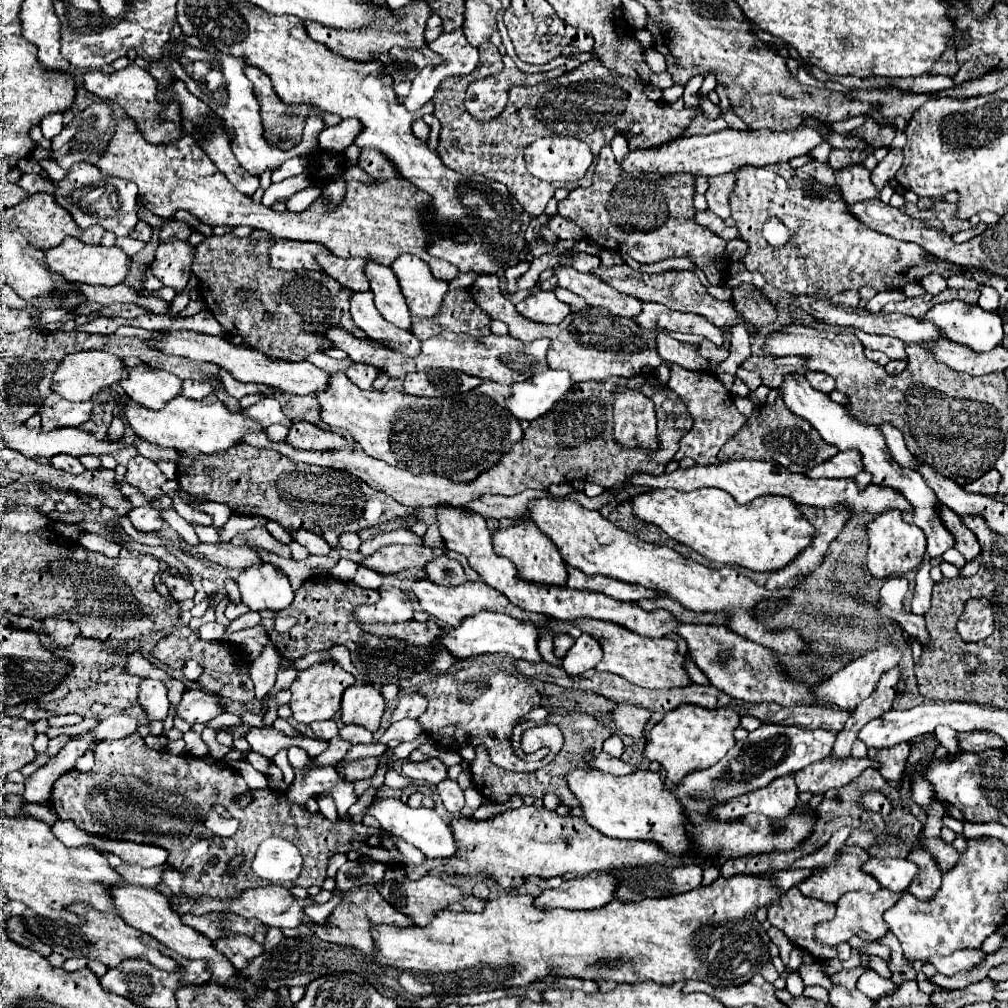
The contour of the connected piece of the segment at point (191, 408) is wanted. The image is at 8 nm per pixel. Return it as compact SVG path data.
M211 393L199 401L185 399L185 397L173 397L173 401L167 401L159 411L145 409L143 405L137 405L131 399L121 399L121 405L125 405L123 415L127 425L135 435L141 439L159 445L159 447L171 447L171 449L197 449L201 453L217 453L225 451L241 441L247 429L263 431L255 421L245 417L243 413L231 413L227 407Z

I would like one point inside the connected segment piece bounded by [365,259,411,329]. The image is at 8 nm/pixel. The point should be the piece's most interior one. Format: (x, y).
(388, 300)

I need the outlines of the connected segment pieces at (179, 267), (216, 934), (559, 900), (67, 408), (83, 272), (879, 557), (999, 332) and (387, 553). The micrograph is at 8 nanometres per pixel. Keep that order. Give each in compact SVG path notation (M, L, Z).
M169 237L163 241L155 253L155 261L151 273L167 287L175 291L183 291L191 277L195 247L189 241L181 241L177 237Z
M185 913L181 915L181 923L197 929L201 935L209 937L211 941L227 935L237 935L237 933L253 937L255 929L259 927L259 921L245 919L235 913L205 913L205 915Z
M605 873L565 881L557 889L545 889L535 897L537 909L599 909L613 901L617 879Z
M51 393L41 409L41 429L43 431L53 431L59 427L79 427L91 417L93 401L81 401L81 403L71 403L65 401L63 397L57 397L57 393Z
M67 237L61 241L61 245L43 251L45 263L53 273L65 277L65 281L71 283L87 283L87 285L117 285L125 281L129 273L129 257L119 247L101 247L101 245L85 245L75 237Z
M885 511L877 515L877 519L869 525L869 553L867 553L867 569L877 579L901 577L907 571L913 571L921 565L925 557L925 535L915 525L909 525L901 519L901 513Z
M947 301L947 303L939 303L935 307L931 307L925 317L921 321L929 321L933 325L937 325L937 329L941 329L941 335L949 341L961 343L977 353L985 353L991 351L993 347L997 347L1003 339L1003 323L1001 317L997 313L985 311L979 305L971 305L965 301Z
M389 545L373 553L371 557L365 559L365 567L389 575L389 573L399 573L403 569L425 569L429 561L435 557L445 555L447 549L437 549L437 547L423 547L423 545Z

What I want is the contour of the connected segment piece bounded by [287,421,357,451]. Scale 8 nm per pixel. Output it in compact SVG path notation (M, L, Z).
M297 421L291 425L287 443L291 443L295 449L307 449L307 451L325 451L325 449L337 449L337 447L357 447L355 443L347 441L345 437L337 433L323 431L307 421Z

